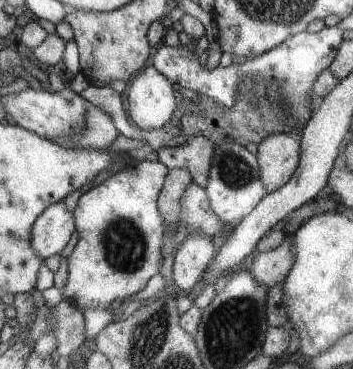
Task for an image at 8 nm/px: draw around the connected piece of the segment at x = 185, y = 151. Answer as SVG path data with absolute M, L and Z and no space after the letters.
M203 134L193 136L189 142L179 146L161 148L159 162L163 162L169 170L173 168L187 168L201 188L207 188L207 174L211 166L211 142Z

